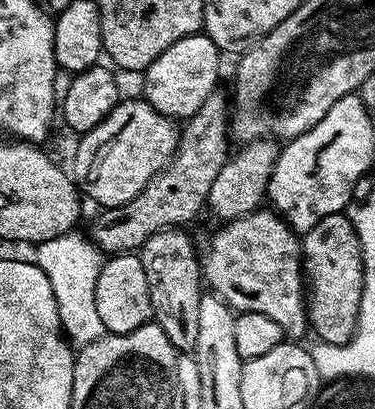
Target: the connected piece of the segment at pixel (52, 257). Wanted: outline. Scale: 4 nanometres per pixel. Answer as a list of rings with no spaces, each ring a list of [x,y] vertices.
[[[76,234],[54,237],[39,244],[37,251],[40,252],[34,256],[34,262],[38,269],[42,269],[42,273],[46,273],[46,281],[50,281],[64,338],[73,348],[79,349],[98,341],[106,334],[102,317],[98,313],[98,304],[94,301],[94,291],[98,289],[98,275],[106,255],[87,234]]]

